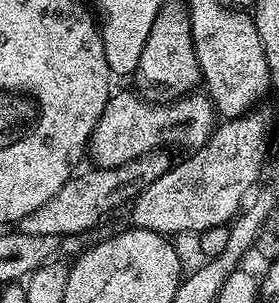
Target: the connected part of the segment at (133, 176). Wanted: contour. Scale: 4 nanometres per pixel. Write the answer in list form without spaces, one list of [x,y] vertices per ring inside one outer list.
[[[164,150],[148,152],[145,156],[139,156],[137,160],[131,160],[129,164],[123,164],[117,168],[97,168],[93,167],[92,172],[84,172],[73,175],[72,179],[67,180],[34,214],[26,214],[26,218],[18,221],[19,231],[26,234],[42,234],[43,236],[79,236],[88,234],[88,231],[99,222],[103,216],[111,214],[115,208],[120,208],[135,200],[137,194],[154,178],[162,178],[166,170],[170,167],[169,153]]]

